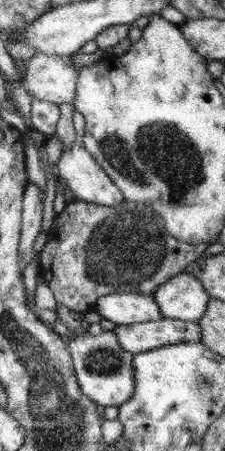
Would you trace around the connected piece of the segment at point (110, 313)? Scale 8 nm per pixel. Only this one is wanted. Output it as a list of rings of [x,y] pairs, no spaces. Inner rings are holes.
[[[113,293],[98,297],[96,310],[102,319],[108,319],[117,324],[136,324],[145,321],[162,319],[160,306],[156,304],[154,296],[139,293]]]

